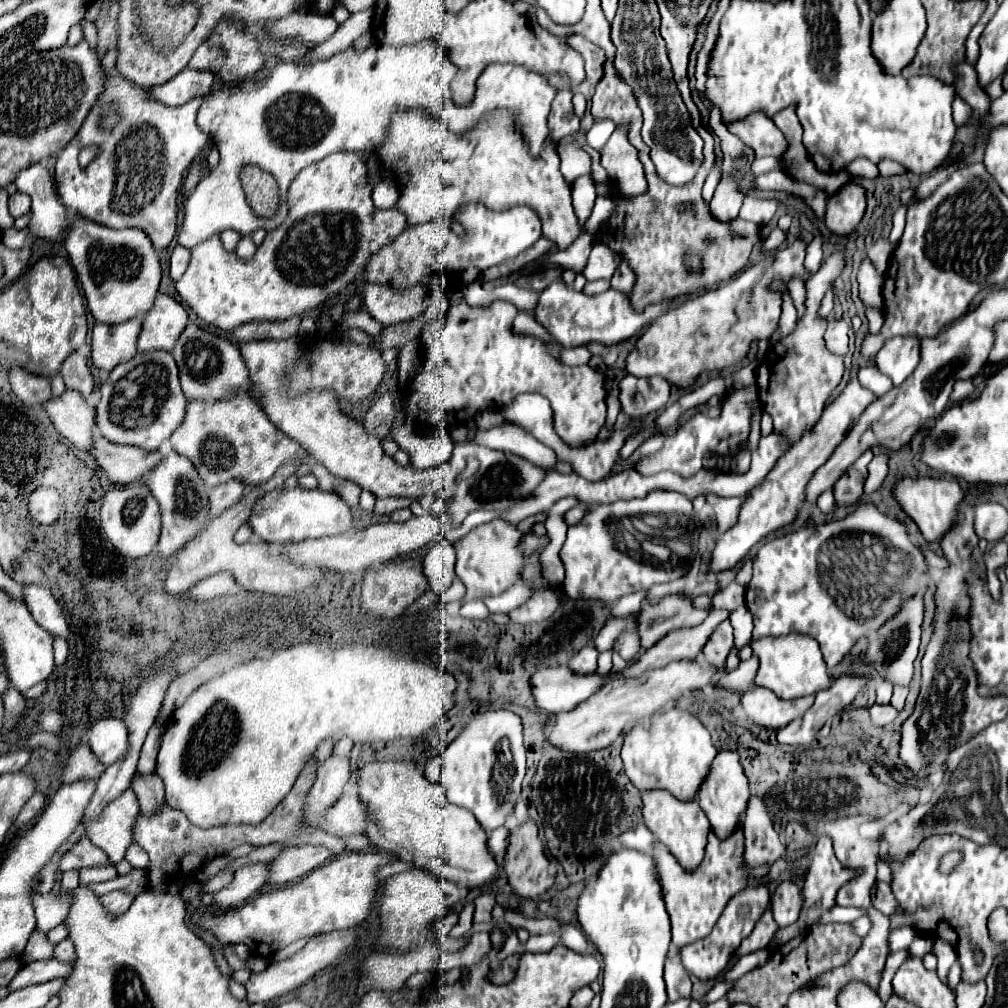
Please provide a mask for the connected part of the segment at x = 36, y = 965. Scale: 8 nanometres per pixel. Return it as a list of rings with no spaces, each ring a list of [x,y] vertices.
[[[46,960],[46,962],[30,962],[26,966],[20,968],[20,972],[12,978],[12,982],[8,984],[8,990],[20,990],[32,984],[42,984],[42,982],[50,982],[54,978],[68,978],[72,972],[72,964],[66,962],[58,962],[58,960]]]

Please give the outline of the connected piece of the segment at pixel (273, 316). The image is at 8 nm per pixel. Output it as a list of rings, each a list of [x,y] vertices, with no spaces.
[[[336,152],[304,168],[290,186],[288,204],[290,212],[286,222],[266,234],[264,244],[258,246],[254,258],[248,262],[240,260],[234,252],[224,250],[219,235],[192,248],[192,262],[176,282],[176,290],[198,318],[222,330],[232,330],[238,324],[252,320],[288,320],[290,316],[300,316],[340,294],[350,282],[356,282],[370,256],[390,244],[408,226],[404,214],[396,212],[396,208],[380,210],[374,206],[368,192],[366,162],[356,152]]]

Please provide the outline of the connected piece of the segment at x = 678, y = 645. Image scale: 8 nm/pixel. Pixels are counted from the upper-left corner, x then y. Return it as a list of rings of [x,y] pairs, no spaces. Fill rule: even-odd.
[[[712,610],[710,616],[694,628],[682,628],[666,634],[662,640],[658,640],[652,648],[648,648],[638,660],[628,664],[622,672],[622,676],[636,678],[640,672],[664,668],[672,660],[684,660],[684,658],[696,658],[698,652],[704,648],[708,636],[712,630],[728,618],[728,610]]]

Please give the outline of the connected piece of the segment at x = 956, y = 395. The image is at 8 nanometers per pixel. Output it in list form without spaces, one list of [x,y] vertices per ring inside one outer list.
[[[958,380],[953,387],[950,398],[954,401],[960,401],[972,394],[975,387],[971,380]]]

